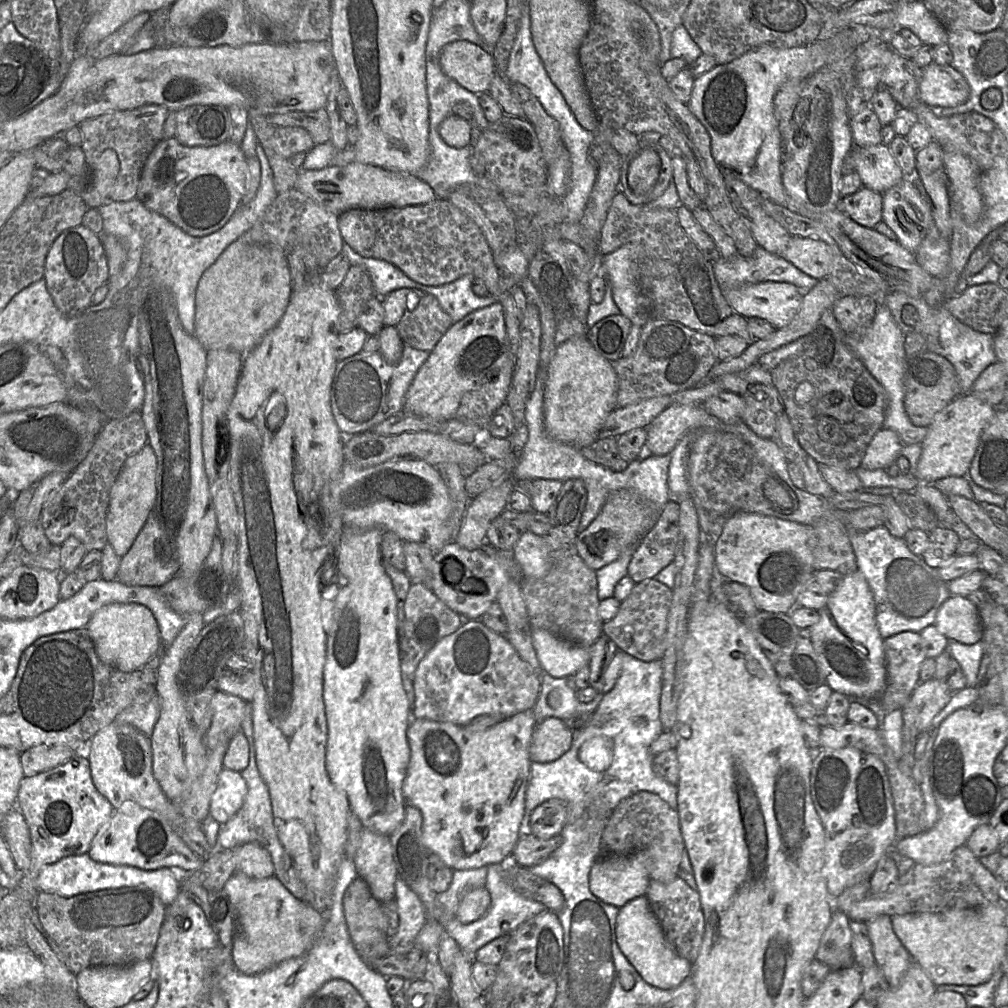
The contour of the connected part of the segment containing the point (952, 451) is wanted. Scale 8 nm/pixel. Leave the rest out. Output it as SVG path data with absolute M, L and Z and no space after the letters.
M968 392L939 412L928 427L928 434L922 442L922 456L915 477L921 483L930 484L949 476L966 477L977 452L981 435L996 410L997 408Z

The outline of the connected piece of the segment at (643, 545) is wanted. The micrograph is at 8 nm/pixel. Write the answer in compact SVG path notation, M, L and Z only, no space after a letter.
M669 500L655 526L638 542L627 575L635 584L654 578L675 557L679 538L679 505Z

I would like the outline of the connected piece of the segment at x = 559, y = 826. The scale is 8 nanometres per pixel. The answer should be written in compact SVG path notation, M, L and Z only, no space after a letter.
M551 799L532 812L528 830L530 835L550 839L559 835L568 822L569 814L565 802Z

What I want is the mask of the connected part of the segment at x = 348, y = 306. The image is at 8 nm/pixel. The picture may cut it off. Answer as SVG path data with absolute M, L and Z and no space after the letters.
M359 265L350 266L344 280L336 290L340 307L338 332L347 332L358 324L364 304L377 296L367 270Z

